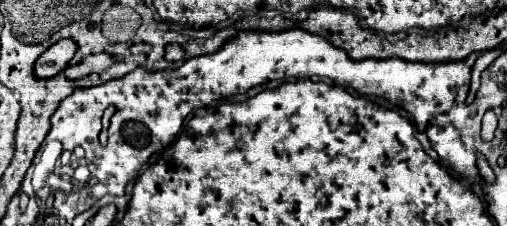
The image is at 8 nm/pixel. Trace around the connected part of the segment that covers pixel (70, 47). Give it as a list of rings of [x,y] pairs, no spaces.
[[[64,38],[52,44],[34,64],[34,72],[38,78],[52,78],[62,72],[76,52],[76,44],[70,38]]]

